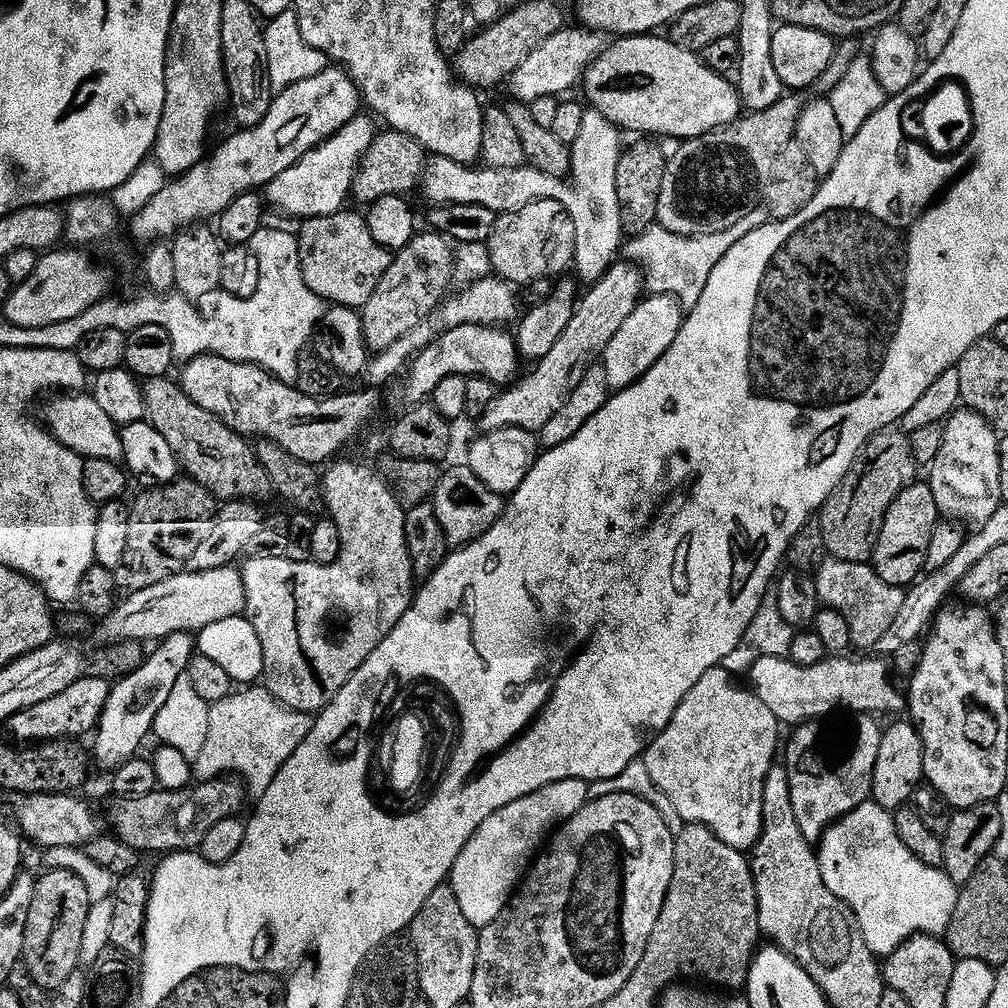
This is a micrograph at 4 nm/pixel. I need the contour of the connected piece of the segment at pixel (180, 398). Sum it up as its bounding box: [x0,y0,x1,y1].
[143,376,273,499]

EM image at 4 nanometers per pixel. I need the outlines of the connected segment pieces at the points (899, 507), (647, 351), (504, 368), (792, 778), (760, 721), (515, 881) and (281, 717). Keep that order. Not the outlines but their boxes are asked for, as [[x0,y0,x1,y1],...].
[[870,483,942,586],[602,295,685,389],[403,324,518,406],[783,719,882,842],[642,666,782,854],[450,781,589,930],[194,687,313,797]]

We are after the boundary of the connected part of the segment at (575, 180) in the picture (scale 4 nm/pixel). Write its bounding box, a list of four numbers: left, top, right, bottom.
[440,111,626,285]

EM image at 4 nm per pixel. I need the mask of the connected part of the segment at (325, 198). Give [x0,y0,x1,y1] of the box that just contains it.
[266,114,378,221]

